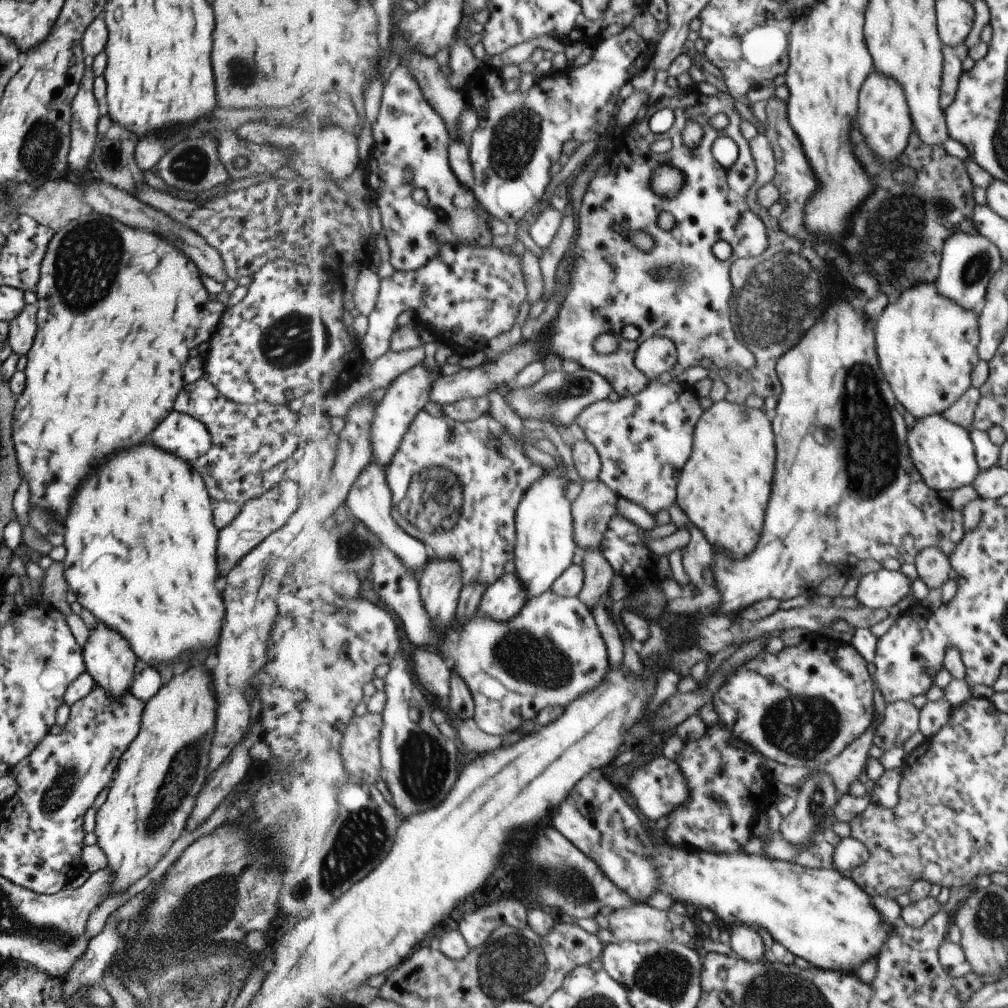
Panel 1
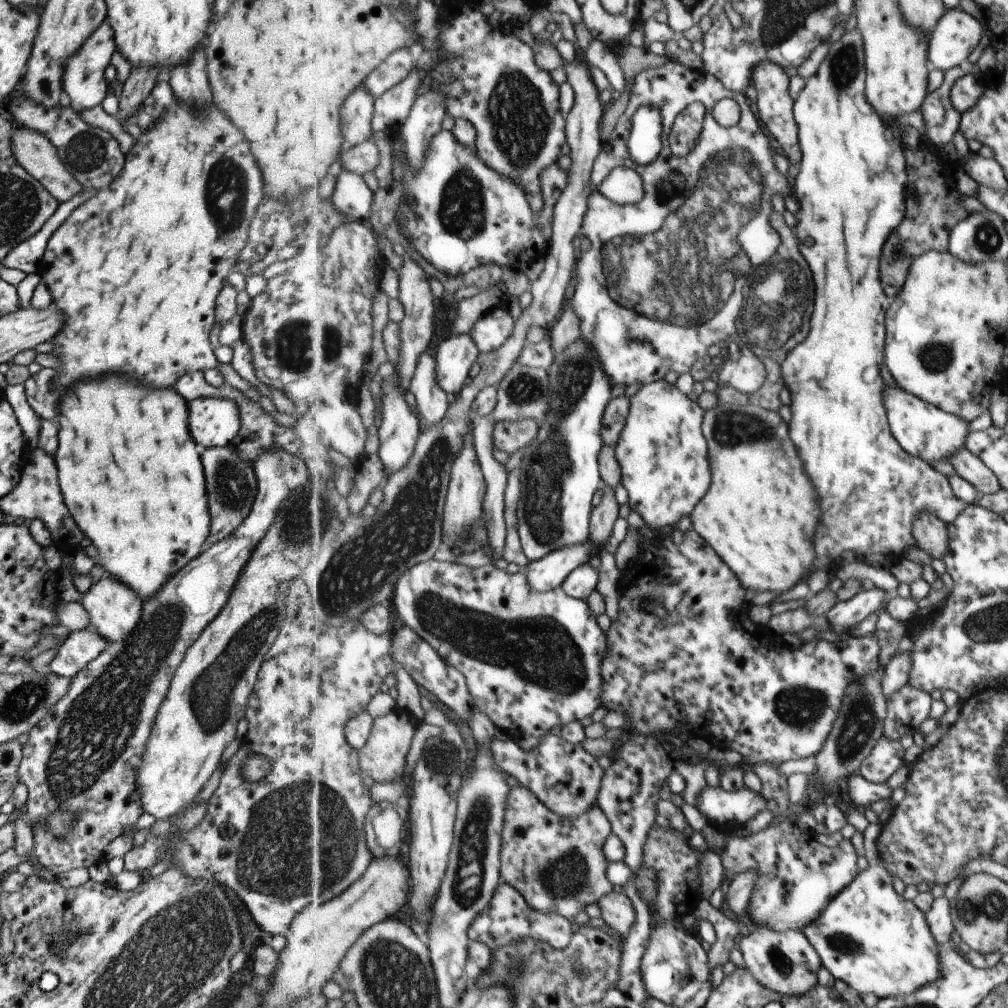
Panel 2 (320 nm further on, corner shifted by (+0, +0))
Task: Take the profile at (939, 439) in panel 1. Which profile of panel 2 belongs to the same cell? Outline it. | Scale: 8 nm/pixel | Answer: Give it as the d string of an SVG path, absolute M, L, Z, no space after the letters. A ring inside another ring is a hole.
M897 384L886 385L885 406L895 438L907 452L926 460L931 466L939 461L948 461L951 455L966 446L969 436L969 423L966 420L912 395Z

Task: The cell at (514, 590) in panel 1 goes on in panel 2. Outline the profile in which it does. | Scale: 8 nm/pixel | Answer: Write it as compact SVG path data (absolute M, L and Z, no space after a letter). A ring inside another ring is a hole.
M589 538L585 543L565 547L536 561L530 561L526 568L529 584L538 591L550 591L562 586L565 579L576 569L591 560L590 555L600 558L599 552L605 549Z

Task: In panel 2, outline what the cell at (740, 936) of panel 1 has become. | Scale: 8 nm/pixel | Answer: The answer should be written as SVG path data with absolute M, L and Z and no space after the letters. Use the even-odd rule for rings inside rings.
M765 925L757 926L757 930L747 937L739 939L738 947L744 954L745 968L763 986L790 997L807 994L819 984L819 970L824 967L821 955L807 935L799 929L779 932Z

